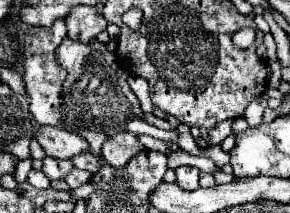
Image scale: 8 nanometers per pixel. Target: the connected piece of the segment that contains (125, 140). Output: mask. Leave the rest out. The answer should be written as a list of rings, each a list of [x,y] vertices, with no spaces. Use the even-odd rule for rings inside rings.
[[[119,133],[115,137],[111,137],[105,145],[103,145],[103,159],[121,169],[125,167],[125,163],[137,153],[137,151],[143,151],[145,147],[139,143],[139,139],[133,135],[133,133]]]

